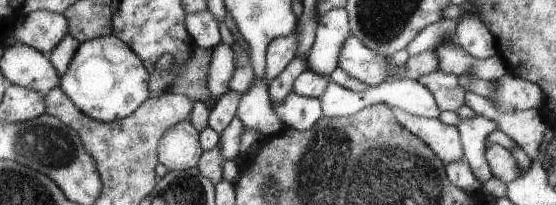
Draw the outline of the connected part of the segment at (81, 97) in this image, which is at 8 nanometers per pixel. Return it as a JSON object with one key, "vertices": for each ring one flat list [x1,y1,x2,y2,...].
{"vertices":[[113,33,81,43,65,75,60,76,60,87,65,95,89,119,101,123,132,115,149,98,148,82,149,73,141,59,126,42]]}

